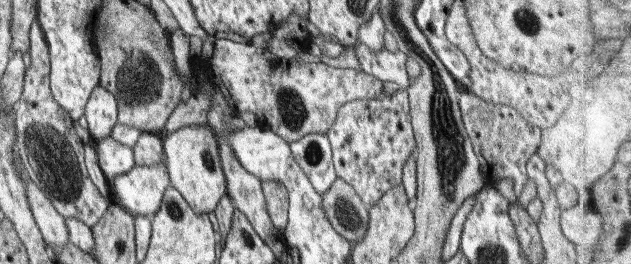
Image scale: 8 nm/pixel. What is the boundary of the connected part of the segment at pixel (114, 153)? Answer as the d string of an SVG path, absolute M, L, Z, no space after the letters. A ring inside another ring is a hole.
M111 136L93 142L98 154L98 163L107 181L111 200L115 204L115 193L113 193L115 178L121 174L126 174L136 165L134 150L132 147L117 142Z

